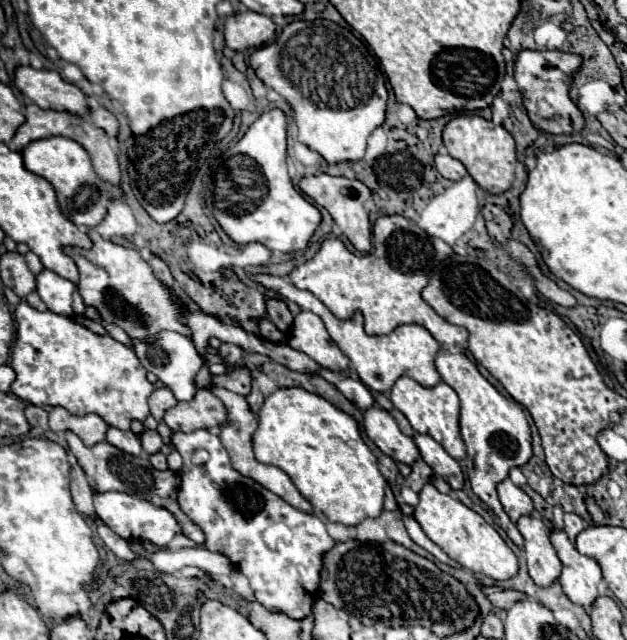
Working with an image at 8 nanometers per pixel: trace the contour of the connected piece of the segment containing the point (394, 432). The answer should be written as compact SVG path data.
M370 408L364 412L364 428L368 438L394 462L402 462L412 466L420 460L420 450L414 440L404 436L396 424L396 420L382 408Z

